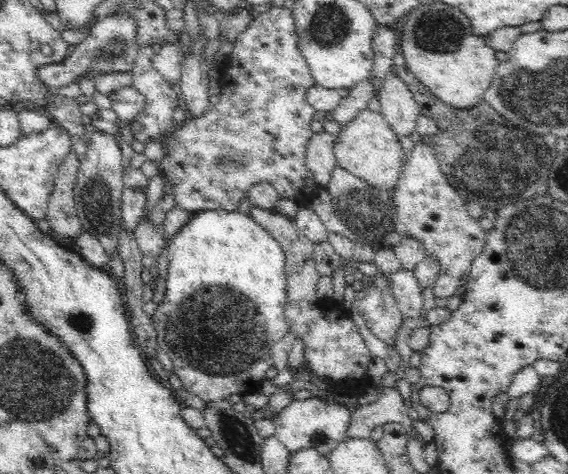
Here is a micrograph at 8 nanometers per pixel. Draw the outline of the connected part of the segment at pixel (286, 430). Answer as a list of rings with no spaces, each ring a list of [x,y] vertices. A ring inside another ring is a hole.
[[[311,396],[309,399],[292,400],[273,419],[276,426],[275,437],[290,452],[303,449],[315,449],[320,455],[329,455],[335,447],[346,440],[346,431],[350,423],[350,409],[336,400]]]

